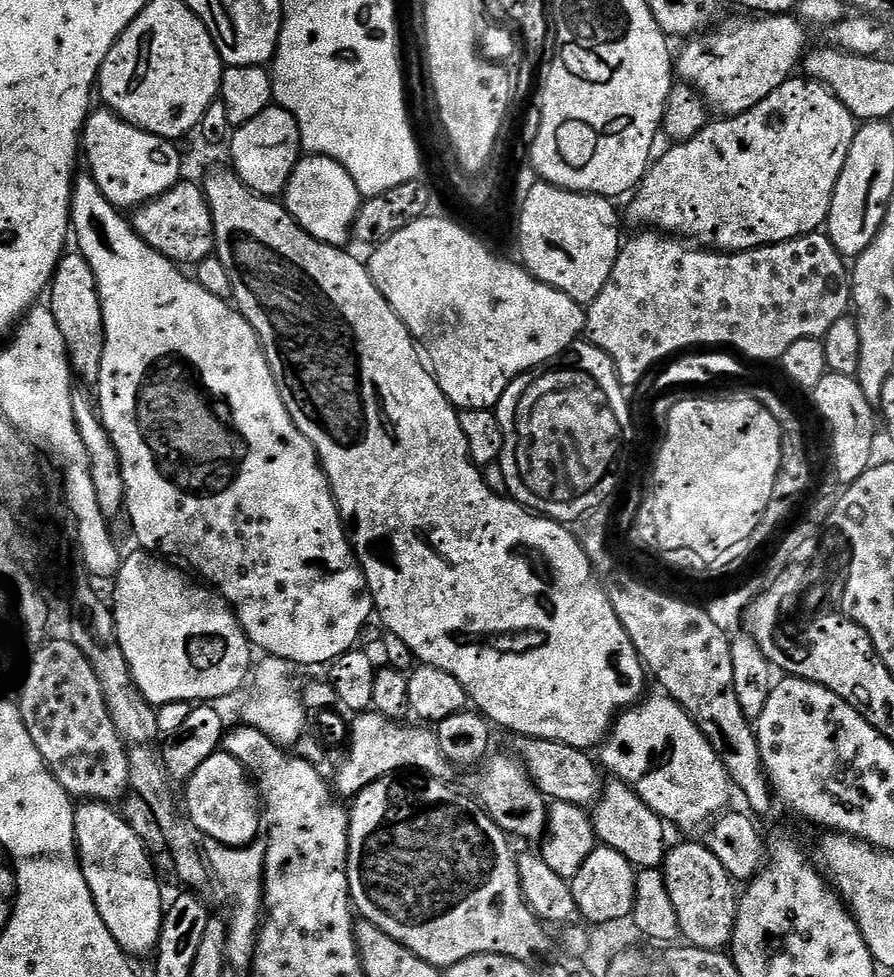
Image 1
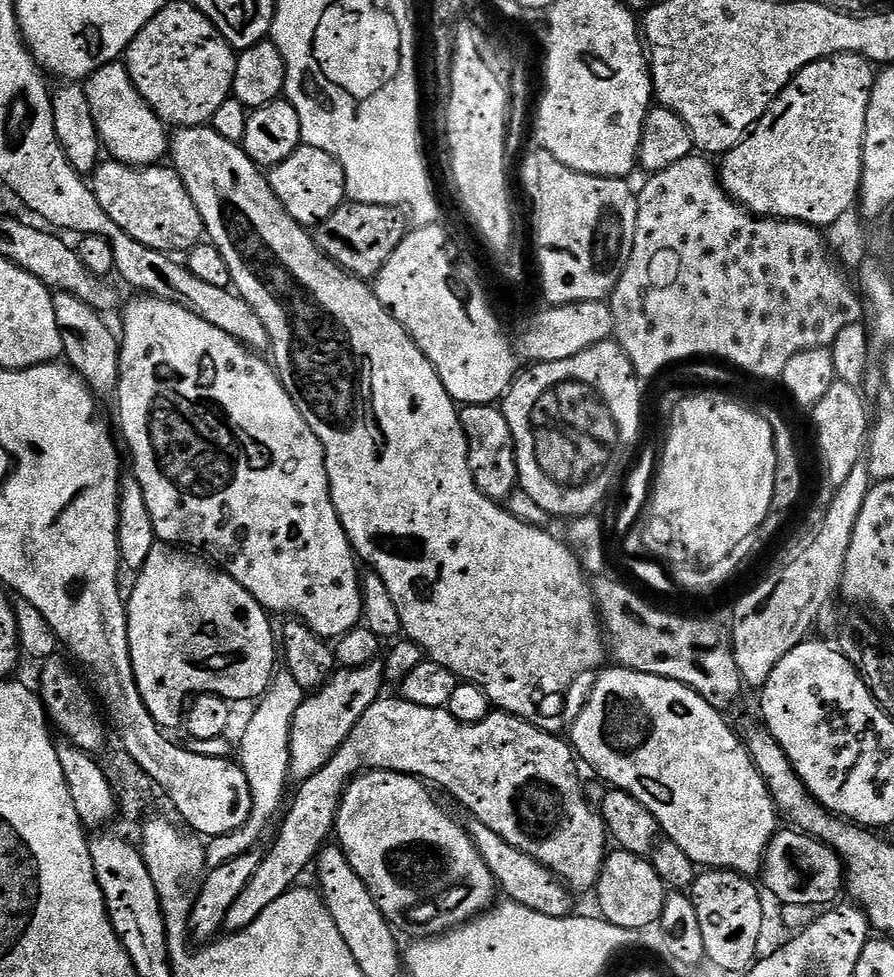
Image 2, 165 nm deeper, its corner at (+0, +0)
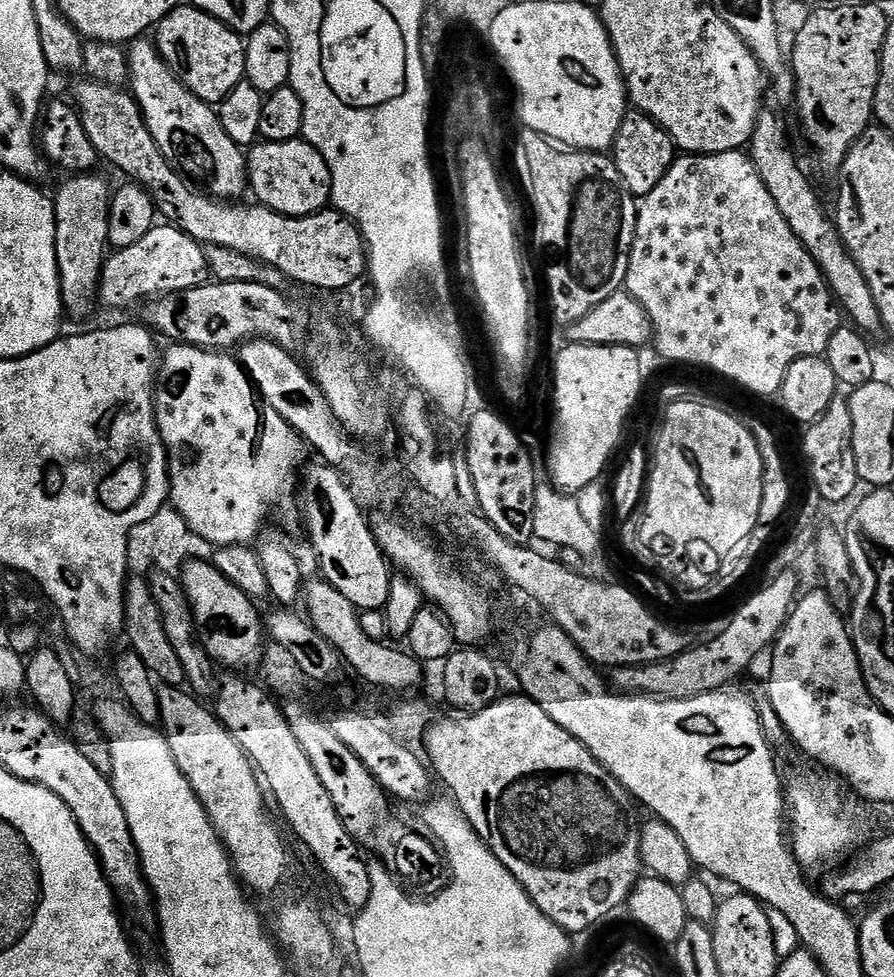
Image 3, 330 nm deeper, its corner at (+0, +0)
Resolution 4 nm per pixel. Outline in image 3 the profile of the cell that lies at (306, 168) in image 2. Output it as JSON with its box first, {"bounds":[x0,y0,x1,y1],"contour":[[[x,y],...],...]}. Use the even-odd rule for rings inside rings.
{"bounds":[246,138,332,216],"contour":[[[303,138],[257,143],[246,159],[250,192],[265,208],[272,208],[284,216],[309,216],[311,212],[321,211],[332,199],[330,170],[322,154]]]}

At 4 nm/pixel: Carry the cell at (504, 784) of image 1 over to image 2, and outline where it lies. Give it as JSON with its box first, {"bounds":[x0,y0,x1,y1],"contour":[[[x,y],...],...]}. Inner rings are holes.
{"bounds":[224,698,610,933],"contour":[[[381,698],[374,702],[374,706],[370,706],[366,710],[366,714],[362,714],[362,718],[358,718],[358,722],[354,726],[354,730],[350,730],[350,734],[346,738],[346,742],[342,742],[342,746],[330,758],[330,762],[326,762],[326,766],[322,766],[322,770],[318,770],[318,774],[314,774],[310,778],[299,781],[296,797],[292,800],[292,805],[287,805],[286,811],[283,813],[284,821],[280,824],[280,833],[276,836],[276,841],[269,847],[264,854],[264,861],[258,866],[258,870],[254,870],[254,878],[250,878],[250,882],[246,886],[246,890],[242,890],[242,894],[238,894],[238,902],[234,902],[234,906],[230,906],[230,914],[226,914],[226,922],[224,928],[229,933],[241,932],[246,930],[246,926],[250,926],[250,922],[254,922],[258,918],[258,914],[262,914],[262,910],[266,910],[266,906],[270,906],[270,902],[278,902],[278,898],[282,898],[282,894],[286,894],[289,888],[297,883],[296,880],[304,871],[309,871],[310,865],[320,855],[321,848],[325,847],[327,836],[333,835],[336,827],[336,815],[340,809],[340,799],[344,796],[344,789],[356,779],[357,776],[365,772],[403,772],[406,776],[415,776],[429,785],[437,784],[440,788],[445,788],[458,803],[464,808],[469,808],[473,812],[475,819],[485,824],[495,834],[512,847],[516,847],[522,854],[529,855],[530,858],[536,859],[542,866],[548,868],[553,874],[563,881],[573,893],[588,892],[591,893],[595,889],[600,871],[604,865],[604,858],[610,848],[610,837],[608,829],[604,827],[604,818],[599,811],[584,797],[584,784],[580,780],[580,772],[576,769],[578,765],[577,757],[574,755],[574,749],[567,739],[559,740],[561,737],[555,732],[546,732],[540,727],[539,723],[532,720],[524,720],[520,716],[511,716],[509,712],[501,712],[493,710],[489,712],[488,717],[477,724],[463,724],[455,720],[447,708],[427,708],[426,706],[414,706],[414,702],[406,702],[402,698],[396,700],[387,700]]]}

